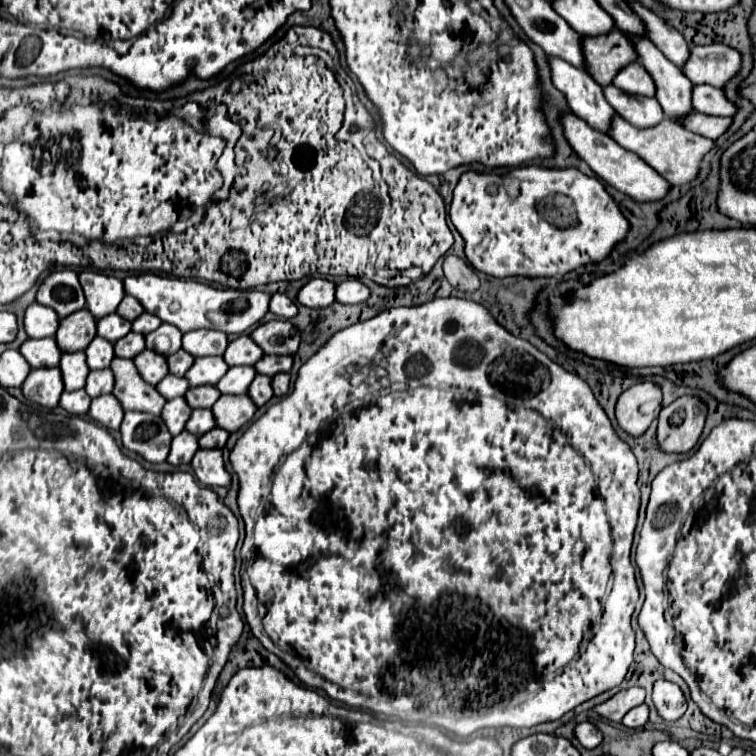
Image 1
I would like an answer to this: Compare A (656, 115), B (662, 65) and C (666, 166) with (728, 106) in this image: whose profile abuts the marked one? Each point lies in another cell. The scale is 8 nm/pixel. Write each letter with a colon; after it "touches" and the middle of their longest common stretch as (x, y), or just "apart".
A: apart
B: touches (690, 99)
C: apart

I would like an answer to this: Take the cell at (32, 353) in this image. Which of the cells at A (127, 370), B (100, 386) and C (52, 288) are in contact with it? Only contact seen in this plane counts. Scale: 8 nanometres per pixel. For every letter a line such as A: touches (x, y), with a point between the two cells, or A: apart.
A: apart
B: apart
C: apart

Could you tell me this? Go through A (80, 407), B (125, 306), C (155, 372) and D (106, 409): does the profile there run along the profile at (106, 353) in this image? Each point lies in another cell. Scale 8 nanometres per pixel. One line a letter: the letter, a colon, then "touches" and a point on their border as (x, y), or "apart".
A: apart
B: apart
C: apart
D: apart

